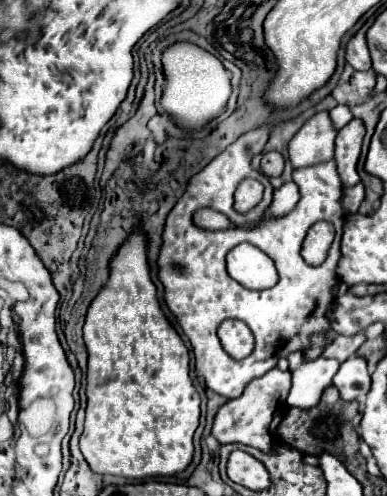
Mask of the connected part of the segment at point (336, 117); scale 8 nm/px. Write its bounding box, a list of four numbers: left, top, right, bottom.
[329,106,353,130]

